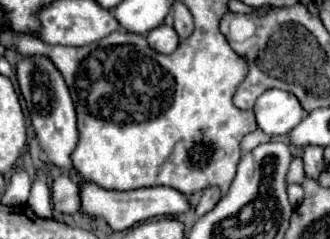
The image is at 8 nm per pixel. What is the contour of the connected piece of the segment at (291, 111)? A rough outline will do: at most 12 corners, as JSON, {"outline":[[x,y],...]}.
{"outline":[[266,90],[254,104],[258,128],[288,134],[306,116],[298,98]]}

